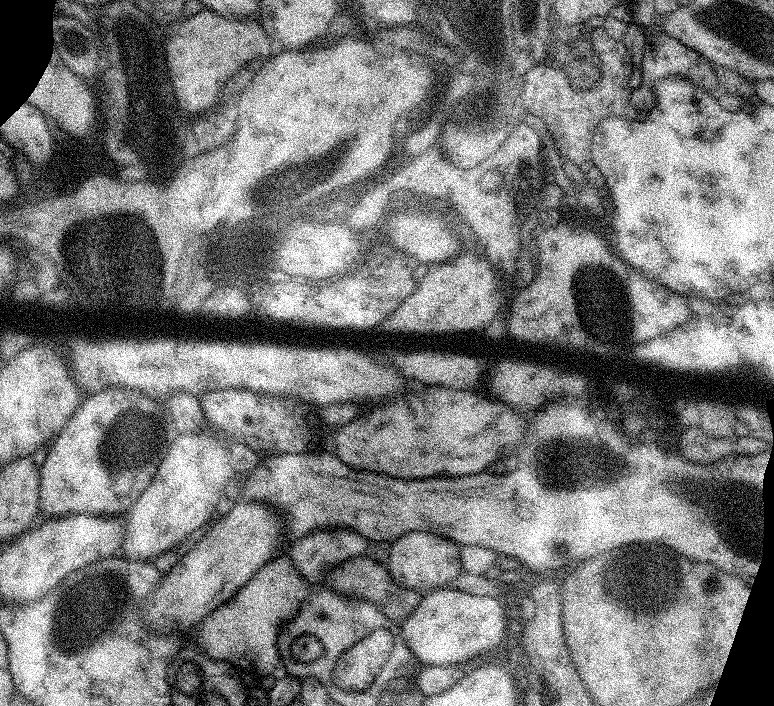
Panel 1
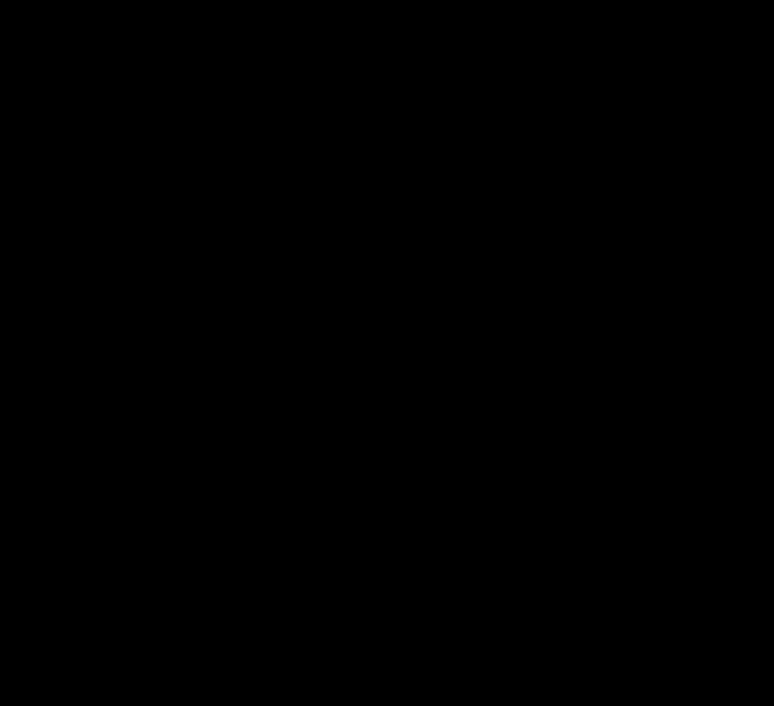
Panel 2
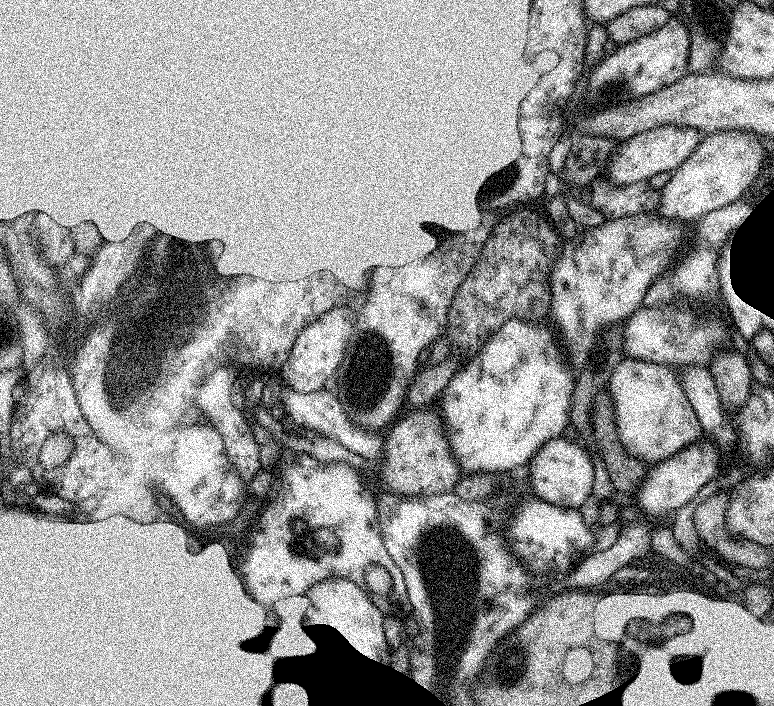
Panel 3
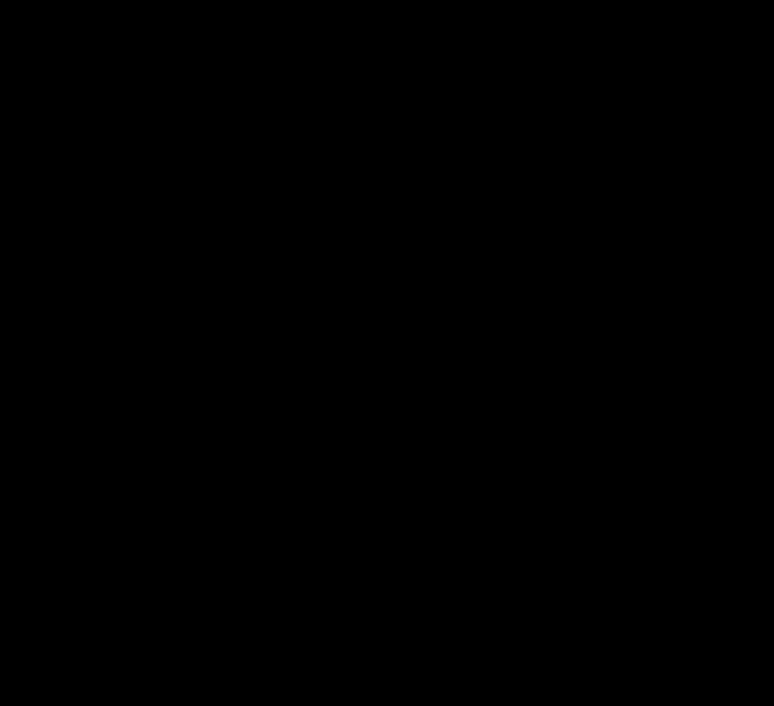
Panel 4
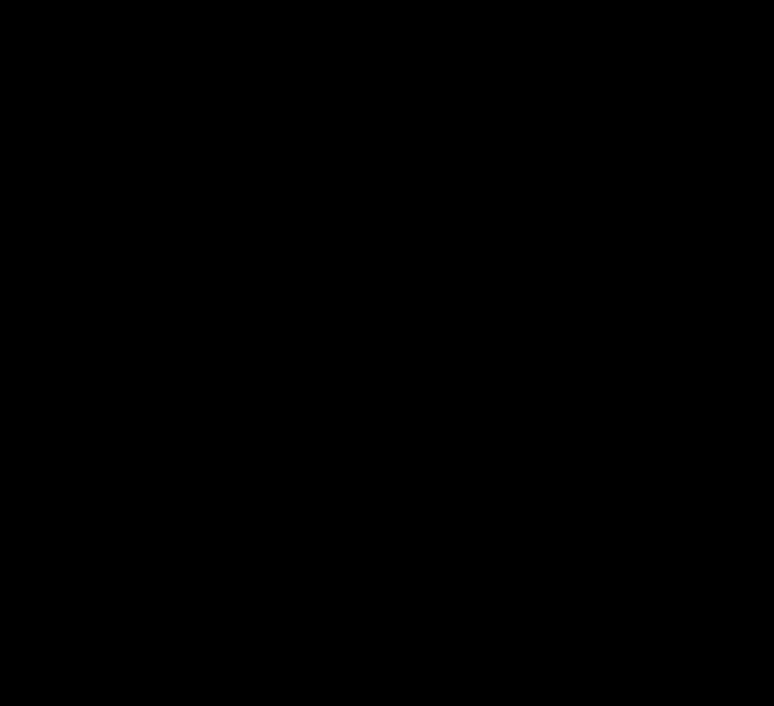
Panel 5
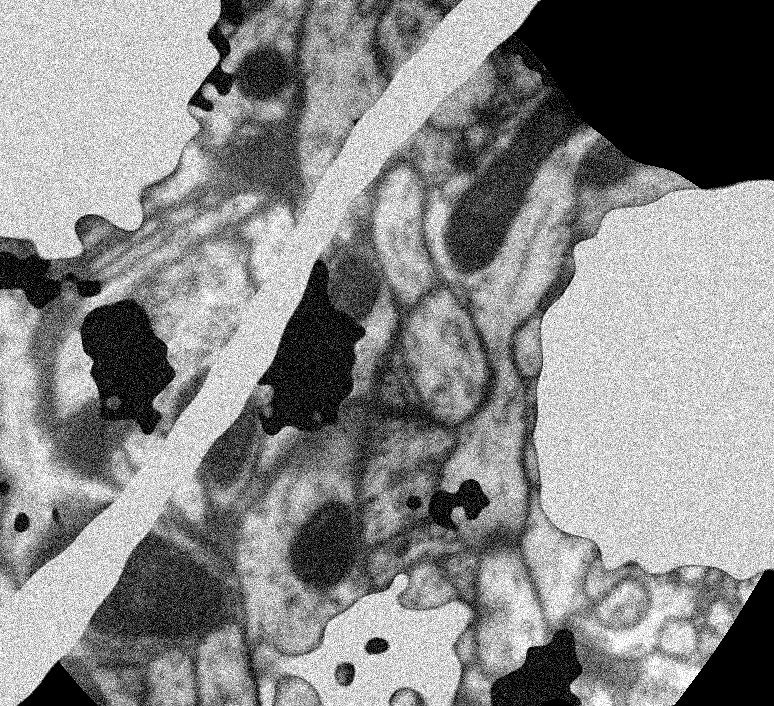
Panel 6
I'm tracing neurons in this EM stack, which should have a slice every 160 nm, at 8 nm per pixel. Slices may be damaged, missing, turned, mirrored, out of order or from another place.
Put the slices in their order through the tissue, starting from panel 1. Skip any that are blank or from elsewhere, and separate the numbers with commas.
1, 6, 3

